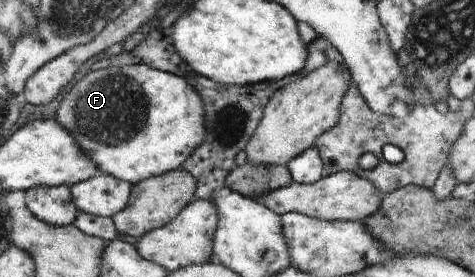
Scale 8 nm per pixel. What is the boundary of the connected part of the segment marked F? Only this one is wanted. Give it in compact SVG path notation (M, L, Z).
M134 64L98 69L77 81L66 92L57 121L94 159L100 174L136 185L178 170L205 142L204 104L181 76Z

